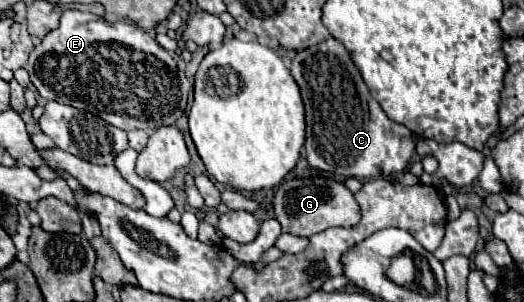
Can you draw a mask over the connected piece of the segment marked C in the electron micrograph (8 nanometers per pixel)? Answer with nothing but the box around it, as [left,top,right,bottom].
[290,38,416,178]

